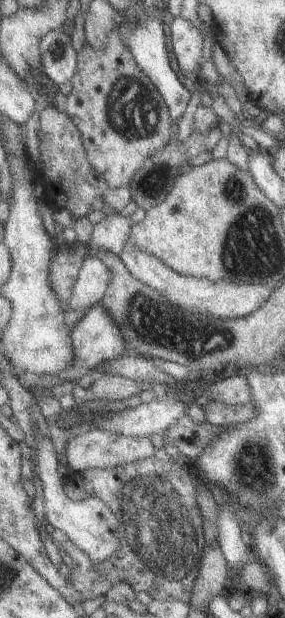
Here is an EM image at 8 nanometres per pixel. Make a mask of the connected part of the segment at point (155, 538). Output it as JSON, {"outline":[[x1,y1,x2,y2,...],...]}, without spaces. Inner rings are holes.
{"outline":[[154,455,127,465,105,469,89,468,81,473,72,472,64,478,67,497,72,500,99,497,109,504,109,509,123,523,123,527,137,527,137,532,130,535,135,536,133,545,136,541,141,542,134,551,137,556,144,558,142,561,137,557,131,559,131,555,123,555,123,551,119,551,119,555,110,555,107,568,111,570,111,575,107,579,100,578,99,573,103,568,95,568,89,555,85,555,69,539,61,543,56,542,58,548,65,551,73,561,68,579,81,593,83,601,104,594,107,585,120,580,128,583,133,591,149,592,153,600,190,601,192,584,207,544,203,537,204,532,201,531,201,511,197,507,195,497,197,482,197,478,191,478,180,461,164,462]]}

